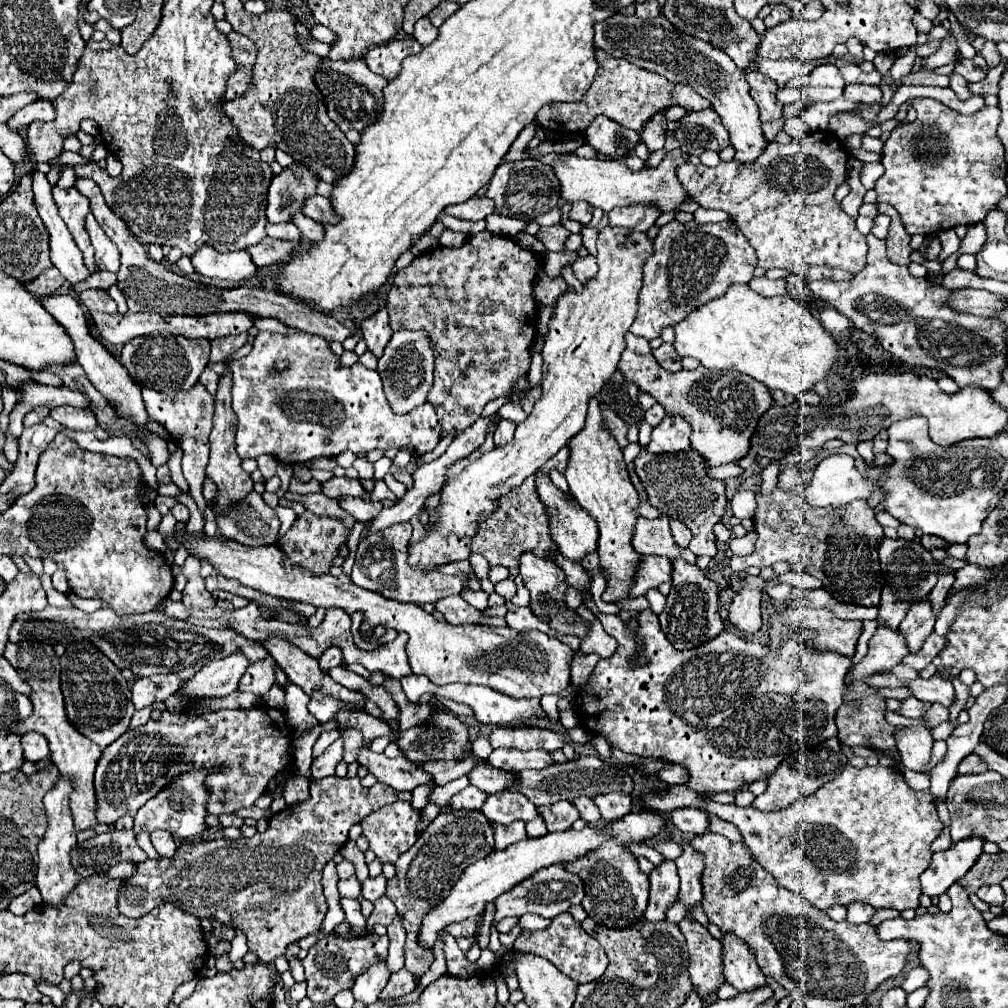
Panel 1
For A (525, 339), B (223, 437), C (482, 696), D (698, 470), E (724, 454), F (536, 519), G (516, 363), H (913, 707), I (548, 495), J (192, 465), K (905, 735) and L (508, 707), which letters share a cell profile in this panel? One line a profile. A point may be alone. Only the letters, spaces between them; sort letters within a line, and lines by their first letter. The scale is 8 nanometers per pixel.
A G
B
C L
D
E
F
H
I
J
K

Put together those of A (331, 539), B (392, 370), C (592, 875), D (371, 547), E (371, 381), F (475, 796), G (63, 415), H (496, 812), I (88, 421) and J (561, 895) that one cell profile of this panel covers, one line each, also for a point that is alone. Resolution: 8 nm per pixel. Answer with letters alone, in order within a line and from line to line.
A
B
C
D
E
F
G I
H
J

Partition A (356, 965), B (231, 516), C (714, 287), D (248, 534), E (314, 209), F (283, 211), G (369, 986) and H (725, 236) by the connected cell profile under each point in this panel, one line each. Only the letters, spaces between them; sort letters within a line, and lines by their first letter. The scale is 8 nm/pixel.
A
B D
C H
E
F
G

